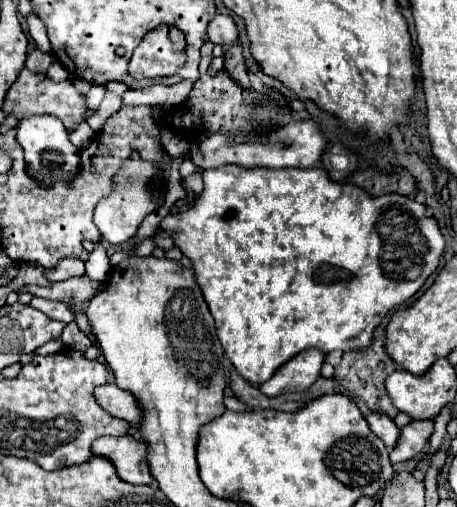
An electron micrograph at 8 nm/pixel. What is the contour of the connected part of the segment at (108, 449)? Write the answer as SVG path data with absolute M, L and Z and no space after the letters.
M129 434L125 436L101 436L95 440L95 456L105 456L115 462L119 478L131 484L151 484L153 476L147 464L149 446Z

